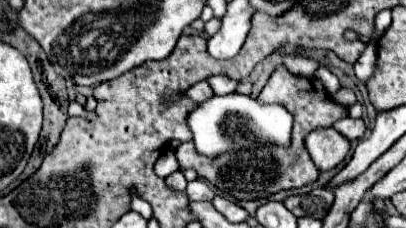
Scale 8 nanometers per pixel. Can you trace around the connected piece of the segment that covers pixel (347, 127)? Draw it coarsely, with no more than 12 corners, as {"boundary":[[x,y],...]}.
{"boundary":[[341,118],[333,124],[349,140],[365,134],[365,122],[359,118]]}

